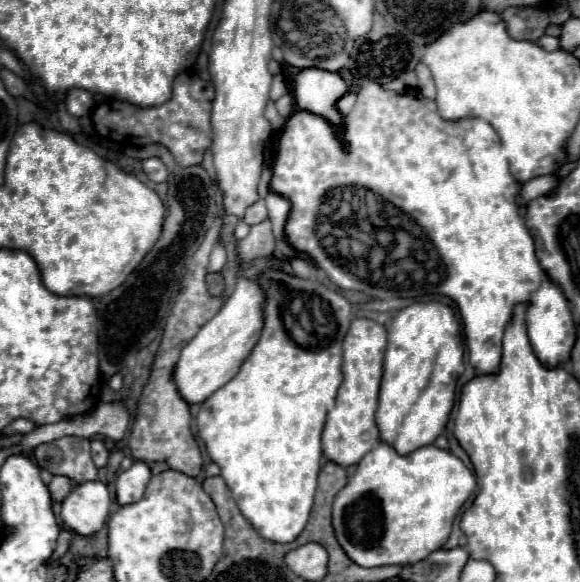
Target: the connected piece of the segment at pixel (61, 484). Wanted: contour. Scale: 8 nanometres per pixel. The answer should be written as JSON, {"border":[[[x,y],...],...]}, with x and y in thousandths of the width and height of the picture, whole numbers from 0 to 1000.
{"border":[[[91,820],[91,826],[84,830],[84,847],[88,847],[88,861],[91,864],[105,864],[122,844],[122,830],[116,830],[116,823],[109,820]]]}

